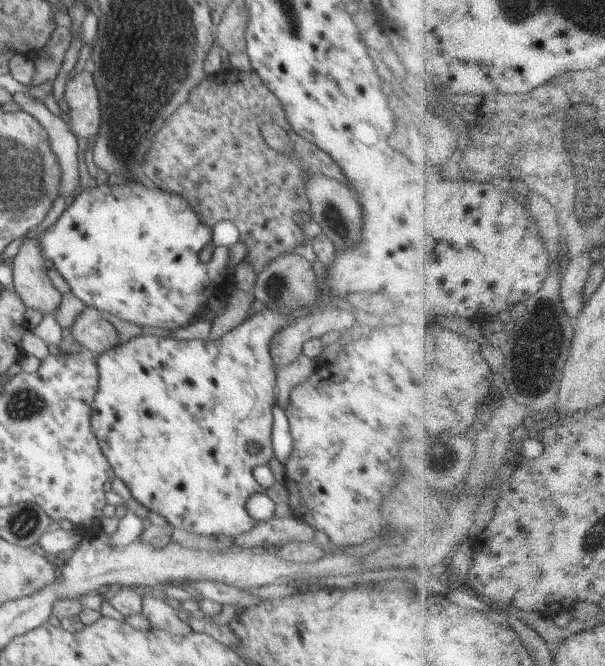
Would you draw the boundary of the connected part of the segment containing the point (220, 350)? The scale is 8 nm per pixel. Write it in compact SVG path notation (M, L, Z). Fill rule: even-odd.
M266 307L252 316L248 316L232 331L225 334L217 341L209 340L176 340L169 336L140 336L132 337L122 346L112 347L112 349L100 354L97 362L99 370L99 385L92 403L91 427L96 435L102 452L106 455L110 466L114 469L115 476L121 478L130 489L132 498L136 499L149 511L156 512L164 516L166 521L176 529L190 531L202 536L212 537L239 535L251 530L257 523L248 516L246 501L256 492L266 493L266 488L262 487L252 475L252 470L256 466L268 465L269 460L274 457L273 444L271 441L271 428L273 427L273 406L276 404L276 386L280 382L278 369L273 363L269 344L275 334L282 330L292 320L298 318L298 313L272 310ZM256 442L260 446L257 454L250 454L248 444Z

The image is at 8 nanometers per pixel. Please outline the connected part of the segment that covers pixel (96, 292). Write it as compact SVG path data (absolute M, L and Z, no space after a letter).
M124 181L119 184L107 182L104 184L96 185L89 189L80 189L75 199L65 208L60 217L52 226L46 228L39 236L39 251L45 260L52 260L52 264L58 271L58 274L62 278L66 279L66 282L70 285L71 292L74 293L86 307L92 307L98 312L110 312L122 320L128 320L132 324L138 324L138 326L156 326L156 328L168 328L168 330L176 330L193 324L199 320L201 311L208 310L207 304L211 296L214 296L218 284L221 286L221 290L228 289L233 284L233 273L230 268L227 268L227 263L230 262L230 251L223 246L216 246L212 252L212 258L209 262L202 262L200 260L200 252L212 242L212 227L209 227L200 221L198 213L190 206L190 203L178 193L174 194L160 187L156 187L154 184L150 184L147 181Z

